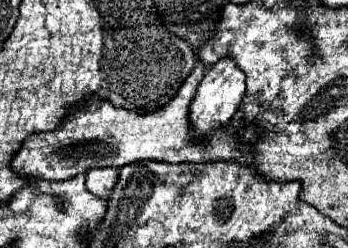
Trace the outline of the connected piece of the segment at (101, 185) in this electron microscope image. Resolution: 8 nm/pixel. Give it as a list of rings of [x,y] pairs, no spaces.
[[[90,169],[86,173],[85,185],[95,197],[109,197],[113,185],[117,183],[117,169]]]

